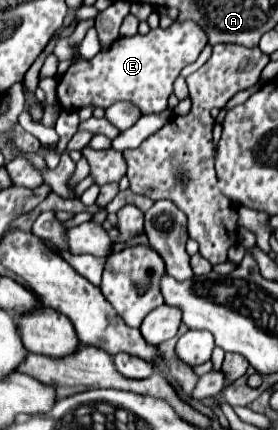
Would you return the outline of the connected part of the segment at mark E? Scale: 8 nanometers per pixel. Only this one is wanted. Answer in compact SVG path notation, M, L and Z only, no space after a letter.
M174 21L170 27L152 29L148 35L120 37L110 49L100 51L88 61L76 61L60 79L58 103L66 111L78 111L86 105L110 107L116 101L134 101L142 113L160 113L168 107L172 85L180 71L194 63L206 47L208 35L196 21Z

